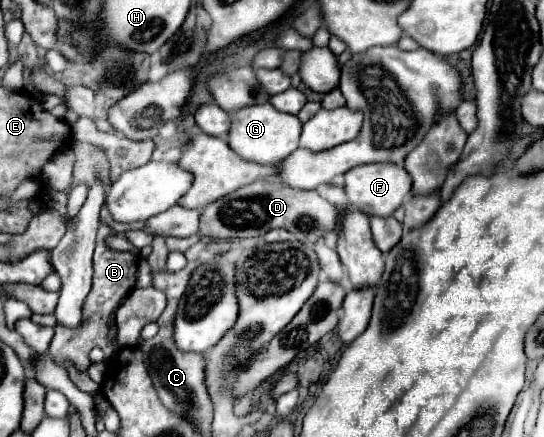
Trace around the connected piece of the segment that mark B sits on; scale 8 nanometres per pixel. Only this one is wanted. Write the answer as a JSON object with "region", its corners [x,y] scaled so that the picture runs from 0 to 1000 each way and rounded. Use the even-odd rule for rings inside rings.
{"region":[[[184,513],[180,522],[180,554],[176,554],[176,577],[173,577],[173,641],[169,641],[169,664],[158,677],[158,691],[151,700],[151,741],[140,751],[125,751],[125,746],[103,746],[103,764],[92,783],[88,796],[88,815],[114,833],[114,828],[136,828],[136,838],[143,838],[143,847],[158,847],[165,838],[162,824],[162,805],[173,792],[195,792],[199,801],[199,824],[210,819],[210,810],[217,810],[217,792],[199,773],[202,760],[202,737],[206,737],[206,719],[213,714],[213,705],[221,700],[221,691],[239,673],[239,664],[250,650],[250,622],[254,622],[254,590],[243,577],[213,577],[206,568],[199,568],[191,558],[191,545],[210,535],[195,513]]]}

